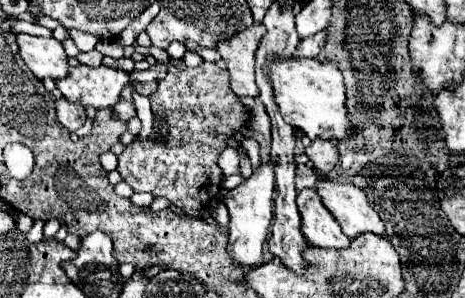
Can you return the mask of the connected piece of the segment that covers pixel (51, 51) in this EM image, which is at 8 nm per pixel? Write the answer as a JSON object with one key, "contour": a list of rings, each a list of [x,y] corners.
{"contour":[[[17,34],[17,46],[19,46],[19,54],[25,60],[27,68],[39,80],[65,78],[69,64],[67,64],[67,56],[59,40]]]}

